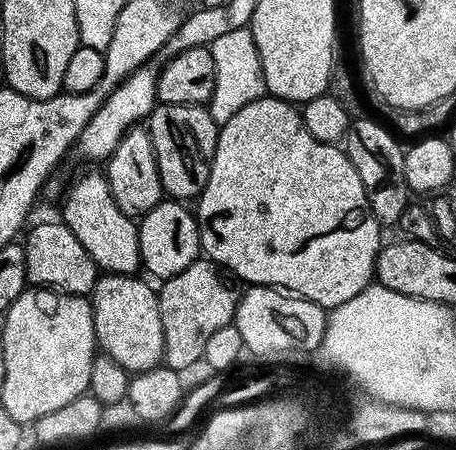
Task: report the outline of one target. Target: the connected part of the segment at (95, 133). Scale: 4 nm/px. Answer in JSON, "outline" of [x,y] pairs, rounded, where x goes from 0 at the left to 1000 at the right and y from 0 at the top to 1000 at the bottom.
{"outline":[[[322,138],[294,158],[285,169],[272,171],[254,193],[232,209],[230,222],[202,253],[202,262],[180,296],[171,300],[167,333],[189,356],[217,356],[230,360],[241,353],[272,307],[272,298],[285,284],[309,278],[327,260],[340,229],[346,222],[346,162],[349,144]]]}

